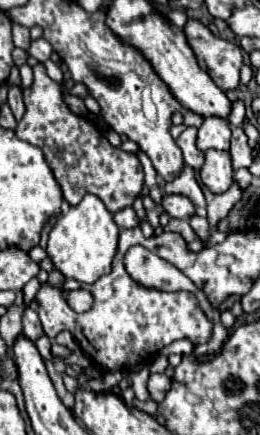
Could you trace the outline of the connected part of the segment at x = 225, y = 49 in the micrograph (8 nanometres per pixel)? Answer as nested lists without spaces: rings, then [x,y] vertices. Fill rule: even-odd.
[[[189,18],[183,26],[187,42],[195,52],[199,66],[211,76],[211,80],[223,90],[239,88],[239,68],[243,64],[241,48],[217,34],[213,34],[203,22]]]

